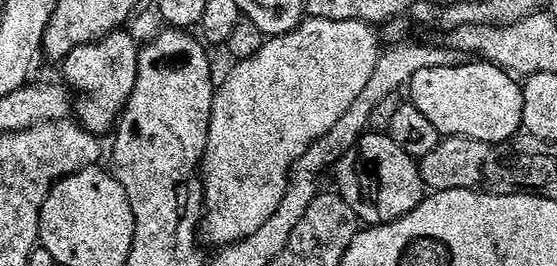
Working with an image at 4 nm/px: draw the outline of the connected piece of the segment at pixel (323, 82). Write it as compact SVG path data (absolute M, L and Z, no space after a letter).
M308 17L281 37L268 37L254 55L239 58L225 75L224 82L215 86L204 156L198 162L200 177L204 180L204 217L202 213L198 225L203 240L205 237L215 247L233 244L258 231L258 227L274 215L274 207L278 207L290 184L296 160L312 141L342 119L342 111L346 111L346 107L358 99L362 87L366 87L378 56L378 33L372 29L375 28L369 22L359 19L335 21Z

